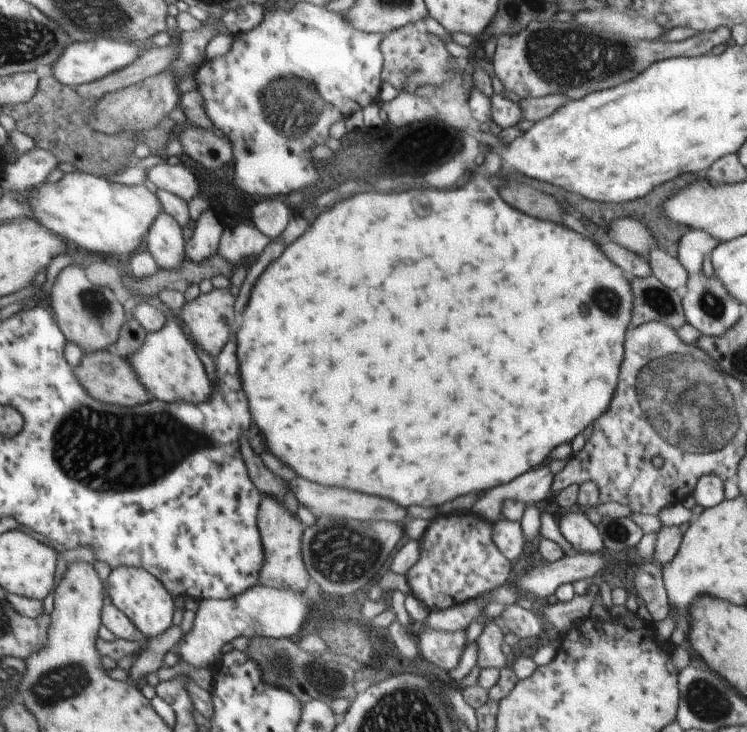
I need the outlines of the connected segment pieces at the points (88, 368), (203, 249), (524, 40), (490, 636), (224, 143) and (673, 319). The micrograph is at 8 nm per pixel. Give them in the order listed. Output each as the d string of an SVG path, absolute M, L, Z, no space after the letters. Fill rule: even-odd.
M94 352L94 354L83 355L82 366L76 369L81 377L82 386L88 388L93 396L106 404L118 406L137 407L148 404L154 400L154 394L150 388L146 388L146 382L138 372L132 368L126 357L111 354L110 352Z
M212 210L202 212L197 219L192 238L186 244L186 256L192 258L194 263L199 263L214 254L218 254L223 226Z
M529 21L513 35L498 38L492 66L504 88L520 98L564 94L568 101L578 100L590 92L634 80L658 61L710 54L723 42L728 42L731 36L730 29L722 26L711 32L699 32L680 42L658 42L598 32L572 21Z
M499 621L486 622L478 643L478 666L482 669L496 667L500 669L511 662L511 656L506 656L502 651L502 644L506 634Z
M182 125L177 134L180 135L184 152L206 168L220 168L232 158L230 140L214 130ZM218 154L220 154L220 162L218 162Z
M654 275L633 280L635 327L661 322L677 329L687 323L681 291L666 288Z

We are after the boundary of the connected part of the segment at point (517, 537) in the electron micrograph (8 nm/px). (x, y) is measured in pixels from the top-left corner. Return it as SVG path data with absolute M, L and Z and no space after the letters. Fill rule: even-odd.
M505 517L493 524L493 541L502 553L512 561L523 551L527 551L524 530L518 521L510 521Z

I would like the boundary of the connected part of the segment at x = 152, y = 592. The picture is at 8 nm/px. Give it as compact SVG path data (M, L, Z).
M123 565L113 569L105 580L105 592L112 599L112 604L120 608L135 626L149 639L167 634L174 627L176 620L176 602L172 593L156 577L144 568Z

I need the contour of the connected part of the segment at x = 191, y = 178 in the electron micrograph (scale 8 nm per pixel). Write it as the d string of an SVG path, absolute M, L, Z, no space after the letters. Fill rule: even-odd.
M160 164L153 166L147 175L158 189L166 189L180 196L188 202L194 200L194 196L200 195L201 180L194 175L188 166Z

